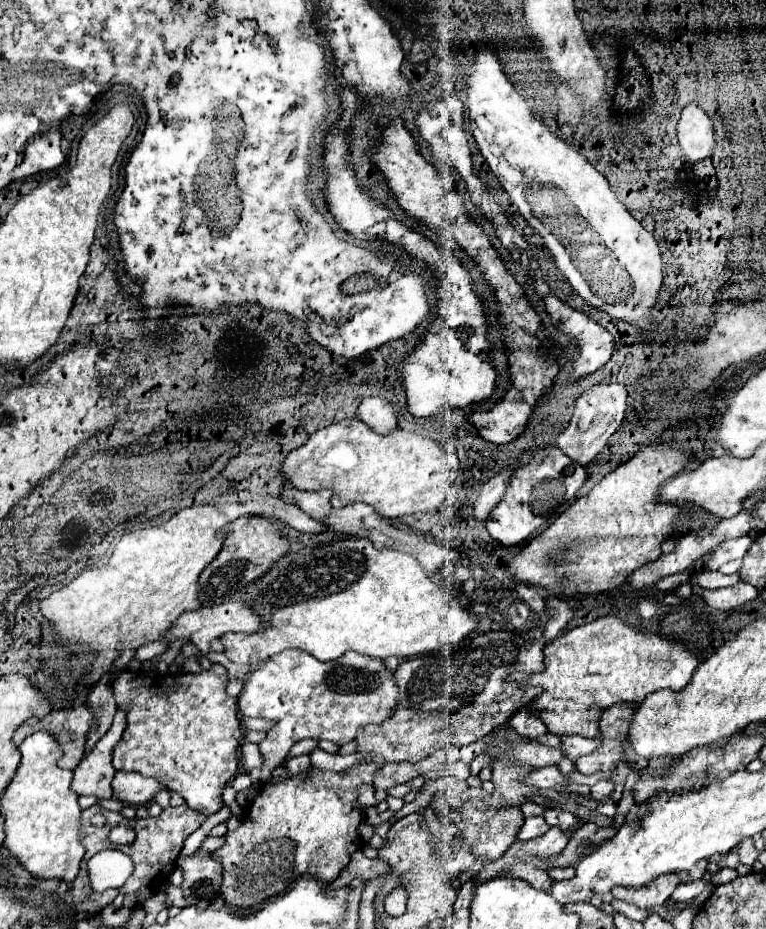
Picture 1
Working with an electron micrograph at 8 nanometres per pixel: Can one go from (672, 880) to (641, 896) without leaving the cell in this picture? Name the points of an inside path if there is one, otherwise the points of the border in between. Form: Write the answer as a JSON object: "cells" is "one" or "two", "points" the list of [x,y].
{"cells":"one","points":[[659,899]]}

